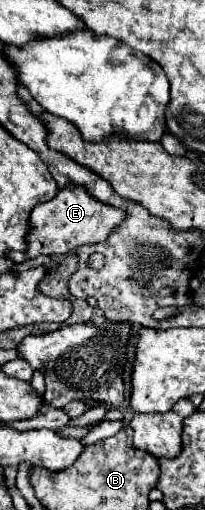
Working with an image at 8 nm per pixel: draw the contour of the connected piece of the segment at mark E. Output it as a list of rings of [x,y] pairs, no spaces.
[[[67,186],[57,192],[49,202],[41,202],[31,212],[33,230],[29,232],[29,254],[35,258],[39,254],[67,254],[83,244],[105,242],[109,232],[113,232],[121,222],[125,222],[125,212],[115,206],[105,206],[105,202],[97,202],[85,186]]]

